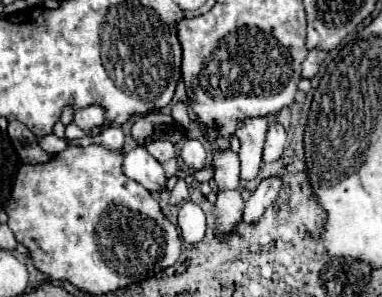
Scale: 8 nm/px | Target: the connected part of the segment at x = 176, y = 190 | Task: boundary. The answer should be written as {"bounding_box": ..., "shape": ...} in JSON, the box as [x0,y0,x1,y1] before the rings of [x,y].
{"bounding_box":[170,179,189,205],"shape":[[[178,179],[175,187],[171,191],[170,204],[176,205],[189,197],[189,191],[184,179]]]}

